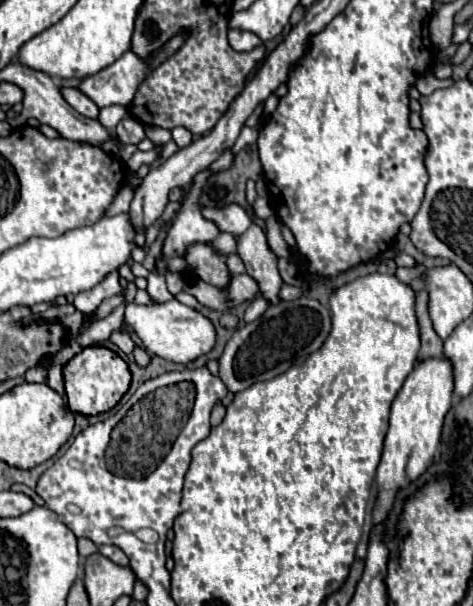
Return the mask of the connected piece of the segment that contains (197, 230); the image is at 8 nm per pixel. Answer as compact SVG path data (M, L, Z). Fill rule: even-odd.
M202 170L192 182L192 190L186 194L182 208L176 216L176 222L172 224L166 240L164 240L164 256L184 256L186 246L192 242L208 242L220 236L220 228L216 226L216 222L206 220L198 208L198 204L194 204L194 200L198 200L198 188L202 188L202 180L206 180L206 176L210 176L208 170Z

